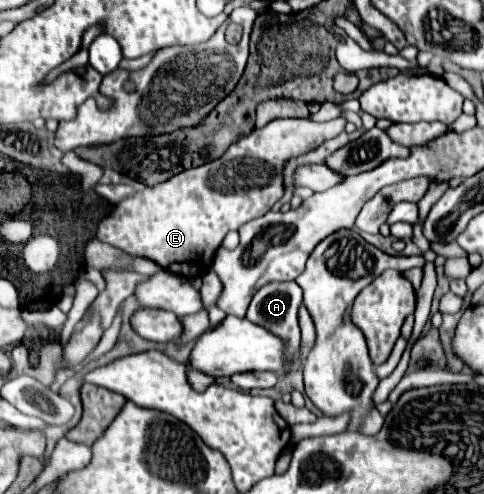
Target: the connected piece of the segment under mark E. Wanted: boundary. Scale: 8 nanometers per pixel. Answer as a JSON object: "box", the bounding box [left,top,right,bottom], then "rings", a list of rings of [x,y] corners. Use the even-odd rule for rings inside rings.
{"box":[97,118,345,276],"rings":[[[277,118],[272,120],[263,128],[255,128],[249,136],[243,136],[241,140],[237,140],[233,146],[227,148],[227,152],[225,152],[221,158],[217,158],[217,160],[213,160],[213,162],[207,162],[207,164],[203,164],[203,166],[199,166],[199,168],[185,170],[183,174],[173,176],[171,180],[167,180],[167,182],[163,182],[163,184],[157,184],[157,186],[153,186],[153,188],[145,188],[143,192],[137,192],[135,196],[121,200],[121,202],[115,206],[115,210],[113,210],[107,218],[103,218],[103,220],[99,222],[97,238],[99,238],[101,242],[105,242],[105,244],[111,244],[111,246],[115,246],[115,248],[121,248],[123,252],[133,254],[133,256],[149,258],[149,260],[157,262],[161,268],[165,268],[165,270],[169,270],[169,272],[173,272],[173,274],[201,276],[201,274],[211,266],[211,262],[213,262],[213,254],[215,254],[215,250],[221,246],[221,242],[223,242],[223,238],[225,238],[227,232],[231,232],[231,230],[239,230],[239,228],[241,228],[243,224],[247,224],[249,220],[261,218],[261,216],[267,214],[267,212],[271,210],[271,206],[283,196],[283,176],[281,176],[283,162],[289,160],[289,158],[293,158],[293,156],[299,156],[299,154],[303,154],[303,152],[307,152],[307,150],[311,150],[311,148],[315,148],[315,146],[319,146],[319,144],[325,142],[327,138],[337,136],[343,128],[345,128],[345,120],[343,120],[343,118],[335,118],[335,120],[331,120],[331,122],[311,122],[311,120],[299,120],[299,118]],[[201,260],[203,260],[203,272],[191,272],[191,266],[193,266],[193,264],[199,264]]]}

